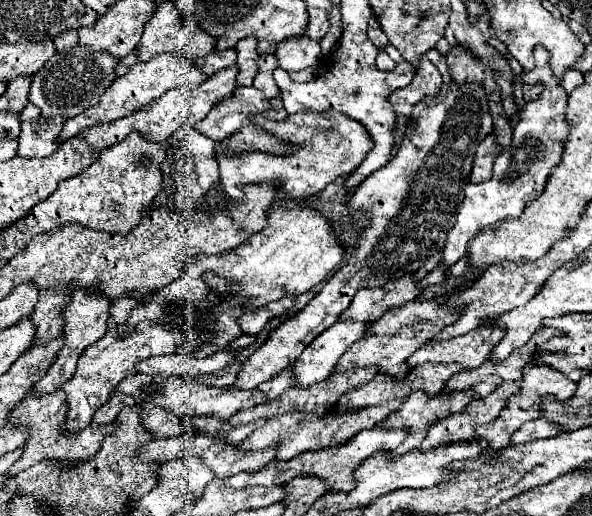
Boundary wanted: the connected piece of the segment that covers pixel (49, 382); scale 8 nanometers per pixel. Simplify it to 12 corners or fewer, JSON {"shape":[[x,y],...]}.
{"shape":[[72,293],[64,345],[30,395],[54,393],[74,375],[80,353],[106,333],[110,301]]}

